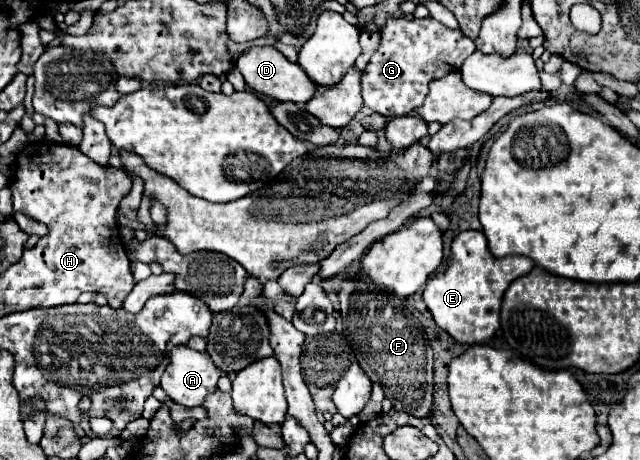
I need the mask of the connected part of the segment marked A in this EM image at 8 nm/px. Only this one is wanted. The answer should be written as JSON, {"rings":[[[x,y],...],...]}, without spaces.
{"rings":[[[180,345],[172,351],[172,361],[162,377],[160,387],[168,399],[182,407],[198,407],[204,399],[216,391],[220,371],[212,365],[206,353],[198,353]]]}

